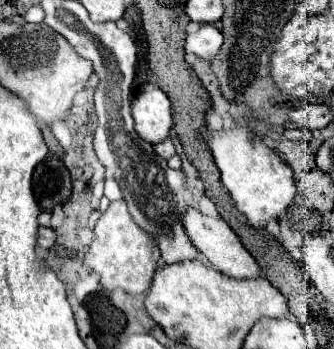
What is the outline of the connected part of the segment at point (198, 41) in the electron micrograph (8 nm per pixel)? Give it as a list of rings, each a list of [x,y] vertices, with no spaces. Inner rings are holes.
[[[201,25],[197,31],[187,33],[185,53],[209,61],[219,53],[221,43],[223,43],[223,35],[219,29],[215,29],[213,25]]]

